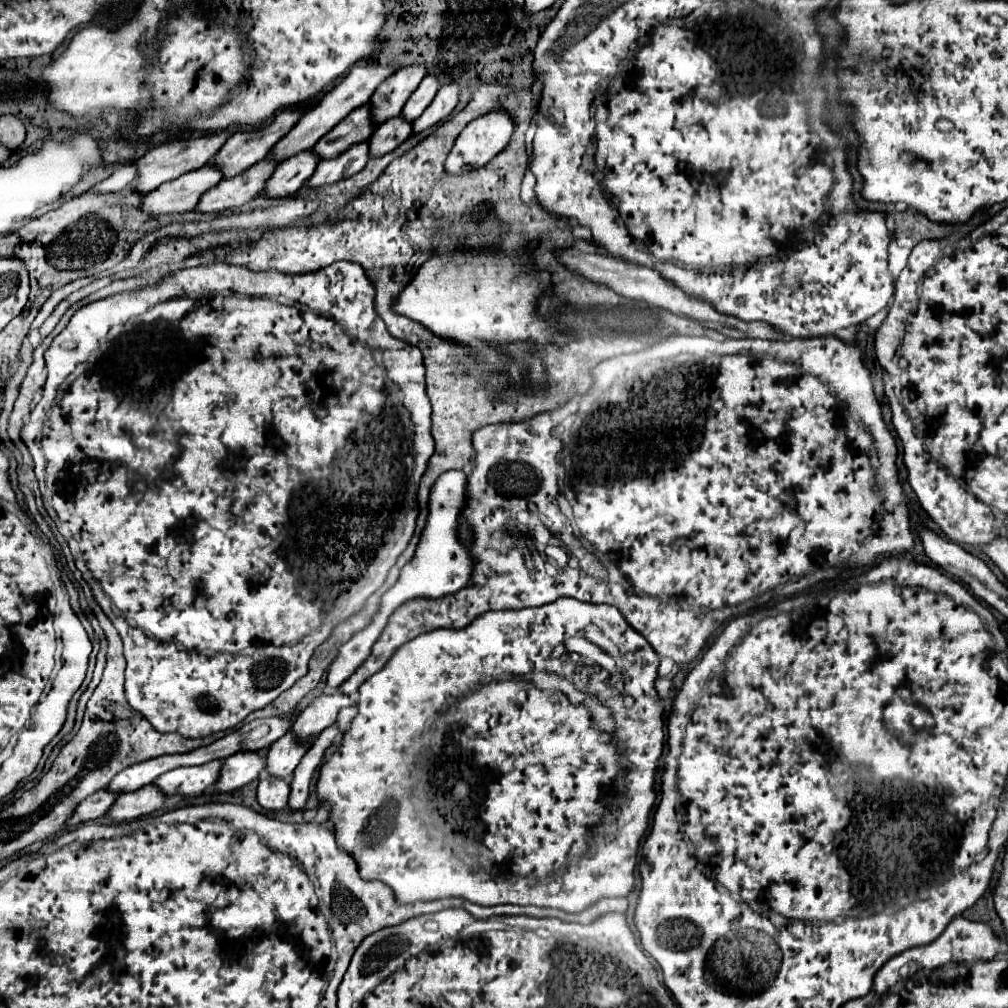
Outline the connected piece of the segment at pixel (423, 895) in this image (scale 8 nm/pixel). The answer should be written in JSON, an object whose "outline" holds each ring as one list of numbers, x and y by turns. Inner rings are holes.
{"outline":[[558,598,558,600,554,600,554,602,550,602,550,604,546,604,546,606,540,606,540,608,530,608,530,610,516,610,516,612,514,612,514,610,508,610,508,612,498,612,498,614,482,614,482,616,480,616,480,618,476,618,476,620,474,620,474,622,472,622,472,624,470,624,470,626,466,626,466,630,456,630,456,632,454,632,454,630,434,630,434,634,422,634,422,638,414,638,414,642,408,642,408,644,406,644,406,646,400,646,400,648,398,648,398,650,396,650,396,652,394,652,394,656,392,656,392,658,390,658,390,662,386,662,386,666,384,666,384,668,382,668,382,670,380,670,380,672,376,672,376,674,374,674,374,676,370,676,370,678,368,678,368,680,366,680,366,682,364,682,364,684,362,684,362,686,360,686,360,702,358,702,358,716,356,716,356,718,354,718,354,720,352,720,352,724,350,724,350,730,348,730,348,732,344,732,344,740,342,740,342,746,340,746,340,748,338,748,338,750,336,750,336,752,334,752,334,754,332,754,332,758,330,758,330,760,328,760,328,762,324,762,324,764,322,764,322,768,320,768,320,778,318,778,318,784,316,784,316,792,318,792,318,798,320,798,320,800,322,800,322,802,330,802,330,806,332,806,332,810,330,810,330,820,332,820,332,822,334,822,334,830,336,830,336,834,338,834,338,846,342,846,342,850,350,850,350,854,354,854,354,858,356,858,356,862,358,862,358,868,360,868,360,874,362,874,362,878,364,878,364,880,380,880,380,882,384,882,384,884,388,884,388,886,390,886,390,888,392,888,392,890,394,890,394,894,396,894,396,898,398,898,398,902,402,902,402,904,410,904,410,902,418,902,418,900,438,900,438,898,448,898,448,897,458,897,458,898,466,898,466,900,470,900,470,902,474,902,474,904,482,904,482,906,494,906,494,904,522,904,522,906,526,906,526,904,534,904,534,906,546,906,546,908,548,908,548,906,550,906,550,908,560,908,560,910,566,910,566,912,580,912,580,910,584,910,584,908,586,908,586,906,590,906,590,904,594,904,594,902,598,902,598,900,600,900,600,898,618,898,618,896,628,896,628,894,630,894,630,890,632,890,632,888,634,888,634,868,636,868,636,856,638,856,638,844,640,844,640,838,642,838,642,834,644,834,644,832,646,832,646,828,648,828,648,814,650,814,650,810,652,810,652,806,654,806,654,800,656,800,656,794,654,794,654,772,656,772,656,766,658,766,658,760,660,760,660,754,662,754,662,740,664,740,664,720,662,720,662,706,660,706,660,698,658,698,658,694,656,694,656,690,654,690,654,680,656,680,656,676,658,676,658,654,656,654,656,652,654,652,654,648,652,648,652,646,650,646,650,644,648,644,648,642,646,642,646,638,644,638,644,636,640,636,640,634,638,634,638,632,636,632,636,630,634,630,634,628,632,628,632,626,630,626,630,624,628,624,628,622,626,622,626,620,624,620,624,618,622,618,622,614,620,614,620,612,618,612,618,610,616,610,616,608,614,608,614,606,608,606,608,604,588,604,588,602,578,602,578,600,574,600,574,598],[584,624,596,624,596,626,598,626,598,628,600,628,600,632,602,632,602,634,604,634,604,636,606,636,606,638,610,638,610,640,612,640,612,642,614,642,614,644,616,644,616,646,618,646,618,648,620,648,620,656,622,656,622,658,620,658,620,660,618,660,618,662,620,662,620,664,618,664,618,668,620,668,620,676,622,676,622,688,624,688,624,690,622,690,622,692,624,692,624,694,630,694,630,696,632,696,632,698,634,698,634,700,636,700,636,704,634,704,634,708,632,708,632,710,624,710,624,714,622,714,622,718,616,718,616,726,614,726,614,732,612,732,612,742,614,742,614,744,616,744,616,746,618,746,618,748,616,748,616,746,614,746,614,744,612,744,612,742,610,742,610,734,606,734,606,732,600,732,600,730,598,730,598,728,596,728,596,726,594,726,594,724,592,724,592,720,590,720,590,716,588,716,588,712,586,712,586,708,584,708,584,706,572,706,572,704,570,704,570,702,568,702,568,698,566,698,566,696,564,696,564,694,562,694,562,692,534,692,534,690,532,690,532,688,530,688,530,686,528,686,528,684,526,684,526,682,520,682,520,680,508,680,508,682,492,682,492,680,494,680,494,678,498,678,498,676,502,676,502,674,510,674,510,676,514,676,514,678,520,678,520,676,526,676,526,674,528,674,528,672,536,672,536,670,544,670,544,672,560,672,560,668,562,668,562,662,560,662,560,656,556,656,556,654,558,654,558,648,560,648,560,646,562,646,562,644,564,644,564,640,566,640,566,638,570,638,570,636,578,636,578,634,580,634,580,632,582,632,582,626,584,626],[475,688,480,688,480,690,474,690,474,692,472,692,472,694,470,694,470,696,466,696,466,698,462,698,462,700,460,700,460,702,458,702,458,704,456,704,456,706,454,706,454,708,452,708,452,702,453,702,453,701,454,701,454,700,455,700,455,698,457,698,457,697,463,697,463,694,466,694,466,690,470,690,470,689,475,689],[430,728,432,728,432,738,430,738,430,744,428,744,428,746,426,746,426,748,424,748,424,750,422,750,422,744,424,744,424,734,426,734,426,732,428,732,428,730,430,730],[618,760,620,760,620,764,622,764,622,768,626,768,626,786,624,786,624,796,626,796,626,802,624,802,624,804,620,804,620,806,618,806,618,810,616,810,616,812,614,812,614,814,612,814,612,832,610,832,610,834,608,834,608,836,606,836,606,838,604,838,604,842,602,842,602,844,598,844,598,848,596,848,596,852,594,852,594,854,592,854,592,852,590,852,590,838,592,838,592,836,594,836,594,830,596,830,596,826,598,826,598,824,600,824,600,818,602,818,602,816,604,816,604,814,608,814,608,810,612,810,612,806,614,806,614,804,612,804,612,800,610,800,610,796,608,796,608,794,604,794,604,792,608,792,608,786,612,786,612,782,614,782,614,776,616,776,616,764,618,764],[454,774,458,774,458,790,454,790],[470,778,472,778,472,788,474,788,474,806,476,806,476,812,478,812,478,814,476,814,476,818,478,818,478,822,474,822,474,830,478,830,478,852,480,852,480,854,482,854,482,858,494,858,494,862,482,862,482,868,480,868,480,870,478,870,478,872,476,872,476,870,472,870,472,868,470,868,470,866,466,866,466,864,464,864,464,862,460,862,460,860,458,860,458,856,456,856,456,854,454,854,454,852,452,852,452,850,456,850,456,848,458,848,458,846,464,846,464,848,466,848,466,838,462,838,462,834,456,834,456,836,454,836,454,806,458,806,458,818,462,818,462,822,466,822,466,798,468,798,468,808,470,808],[426,826,428,826,428,830,430,830,430,834,434,834,434,836,436,836,436,838,440,838,440,840,444,840,444,842,446,842,446,846,450,846,450,848,452,848,452,850,450,850,450,848,444,848,444,844,442,844,442,842,438,842,438,840,436,840,436,838,432,838,432,836,430,836,430,834,428,834,428,830,426,830]]}

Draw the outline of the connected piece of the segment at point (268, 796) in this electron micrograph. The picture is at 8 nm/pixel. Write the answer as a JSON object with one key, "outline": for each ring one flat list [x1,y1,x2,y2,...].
{"outline":[[262,774,258,782,258,802,266,810,282,810,288,806,290,796,290,784,282,778]]}

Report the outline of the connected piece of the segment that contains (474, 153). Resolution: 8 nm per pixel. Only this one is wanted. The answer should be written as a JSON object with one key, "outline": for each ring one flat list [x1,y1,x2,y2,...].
{"outline":[[492,110,482,118,476,118,474,122,470,122,466,126,466,130,462,130,462,134,456,138,452,152,448,154,446,160,446,170,450,174,460,174,472,168,480,168,484,166,488,160,492,160,502,148,506,148,506,144,510,142,514,134,514,120,506,110]]}

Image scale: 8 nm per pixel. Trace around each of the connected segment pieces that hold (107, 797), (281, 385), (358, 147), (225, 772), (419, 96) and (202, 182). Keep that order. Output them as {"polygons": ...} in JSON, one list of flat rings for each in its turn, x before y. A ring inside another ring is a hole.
{"polygons":[[[106,788,90,794,86,800,82,800,78,804,78,808,74,810,74,814,72,814,72,818,68,820,66,826,84,824,88,820,96,820,96,818,104,816,110,810,110,806,116,802,116,798,118,798,118,794,116,792,110,792]],[[212,260,172,272,158,284,118,292,82,306,70,318,68,326,52,340,44,358,50,376,44,384,40,402,30,412,28,422,20,428,20,438,32,454,45,510,68,542,75,565,88,582,94,600,112,620,124,642,124,658,128,662,124,694,128,704,156,730,174,732,184,738,206,738,214,732,234,728,250,712,262,710,274,702,308,672,308,662,314,656,314,650,330,638,332,630,340,622,360,612,368,596,386,580,388,570,396,564,394,556,398,548,398,534,410,538,414,532,414,520,418,516,418,484,428,466,428,458,434,454,430,422,428,418,422,418,422,402,428,402,428,396,424,390,426,384,420,350,388,334,382,318,374,312,374,286,360,264,342,260,308,274,282,274,278,270,252,272,246,266],[200,276,208,276,208,282,198,288],[159,319,178,320,176,324,182,336,178,356,168,358,168,366,162,362,162,368,156,366,156,348,152,346,152,338,144,344,144,322],[389,383,396,384,402,392,402,400,398,404,388,402],[400,488,414,492,414,510,404,506,406,492,402,494],[334,500,344,500,346,518,338,514]],[[368,140,358,142,350,146,346,152,332,160,322,160,314,172,314,176,308,180,308,186,324,186,324,184,334,184,342,178,348,178,350,174,360,172,370,158,370,148]],[[242,752,234,754,224,760,220,780,216,782,218,792,234,792,246,786,248,782,256,780,266,770,266,758,256,752]],[[428,74,420,82,420,86,416,88,416,92,408,98,408,102,406,102,404,110,402,110,402,116,408,118,408,120,416,120,430,106,430,102,434,100,434,96,436,96,436,92,438,92,440,86,442,86,440,76,438,74]],[[208,162,206,166,182,174,176,180,170,180,156,188,154,192,144,196,142,210,150,216,160,214,174,214,174,212,188,212,194,210,200,202,202,194,224,180,224,174,218,170,216,164]]]}

